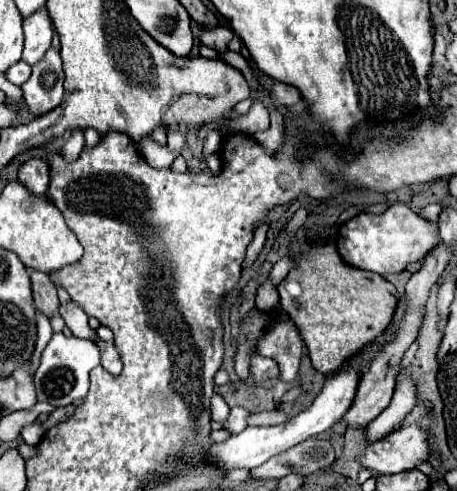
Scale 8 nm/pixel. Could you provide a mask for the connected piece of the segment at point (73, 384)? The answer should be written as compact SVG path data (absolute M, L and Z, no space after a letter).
M53 332L47 348L41 354L41 364L35 372L37 400L49 402L53 406L69 406L77 400L83 400L89 390L89 372L95 366L99 366L99 350L95 342L65 336L63 332Z

